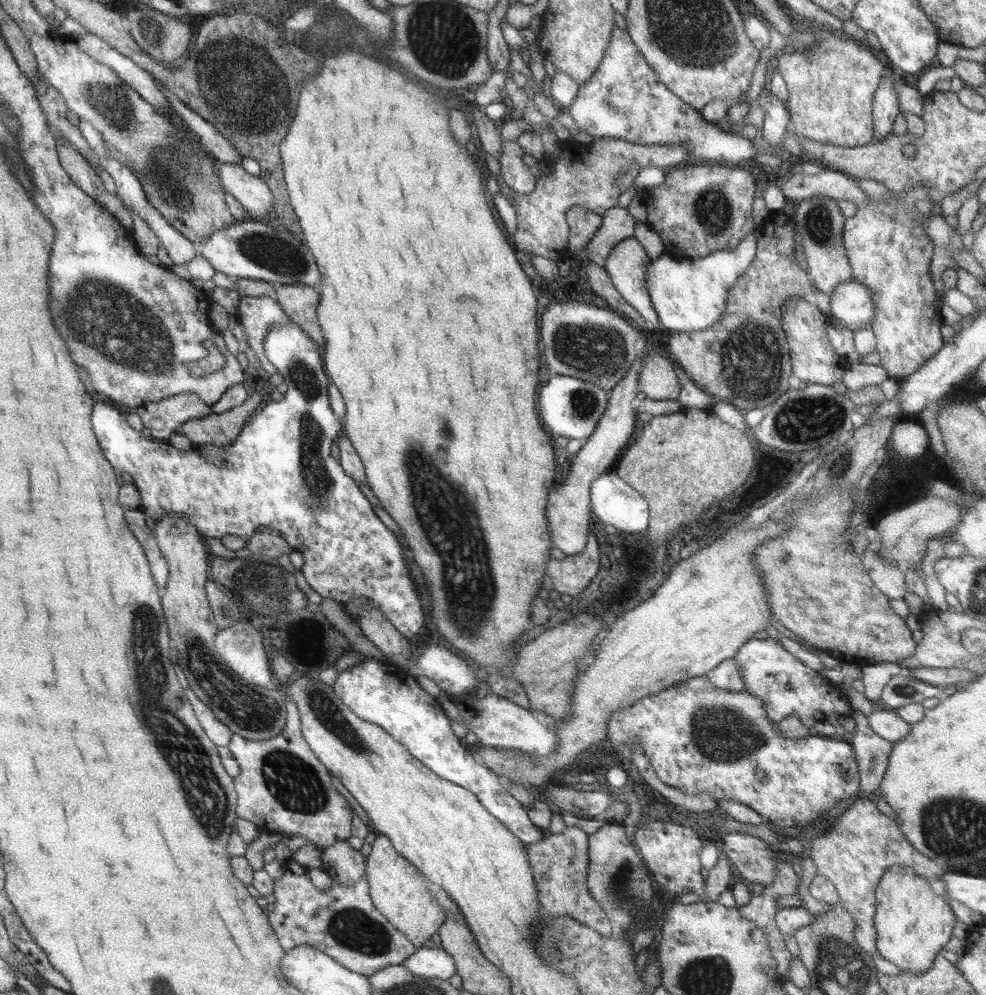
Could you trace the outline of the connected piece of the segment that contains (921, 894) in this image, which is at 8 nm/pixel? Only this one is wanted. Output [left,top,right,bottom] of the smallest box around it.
[877,866,958,974]

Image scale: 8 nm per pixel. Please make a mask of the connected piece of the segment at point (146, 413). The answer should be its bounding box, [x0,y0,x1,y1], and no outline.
[138,393,213,443]

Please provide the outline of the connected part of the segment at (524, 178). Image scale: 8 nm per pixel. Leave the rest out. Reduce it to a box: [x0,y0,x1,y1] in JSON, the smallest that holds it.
[498,139,537,193]

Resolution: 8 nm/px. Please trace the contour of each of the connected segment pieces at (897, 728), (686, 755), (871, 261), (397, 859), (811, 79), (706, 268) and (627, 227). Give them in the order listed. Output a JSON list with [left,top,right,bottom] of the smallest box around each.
[[867,707,912,743],[608,676,860,827],[844,185,945,380],[365,834,446,949],[772,4,884,148],[644,233,757,334],[584,206,636,267]]

